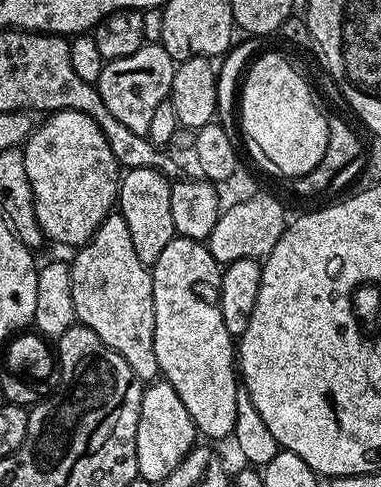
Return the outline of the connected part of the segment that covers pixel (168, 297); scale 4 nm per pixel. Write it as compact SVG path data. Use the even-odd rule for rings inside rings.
M174 237L170 244L162 251L162 256L158 256L156 263L150 268L152 271L152 315L154 316L154 356L158 356L158 368L163 381L178 392L178 400L186 407L186 412L190 412L190 420L194 420L197 431L208 438L232 438L234 432L234 416L238 412L238 400L236 392L238 389L238 350L234 345L234 335L226 332L226 320L222 320L222 308L220 307L220 275L222 273L221 263L214 260L214 256L209 252L204 242L196 242L192 238Z

